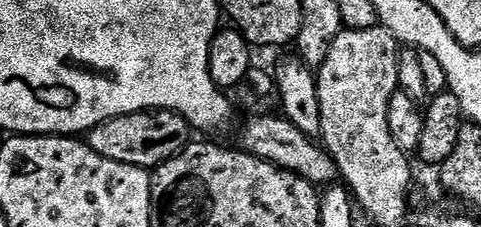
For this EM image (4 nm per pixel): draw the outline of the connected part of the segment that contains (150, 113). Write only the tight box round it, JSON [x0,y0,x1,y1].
[88,109,192,171]

